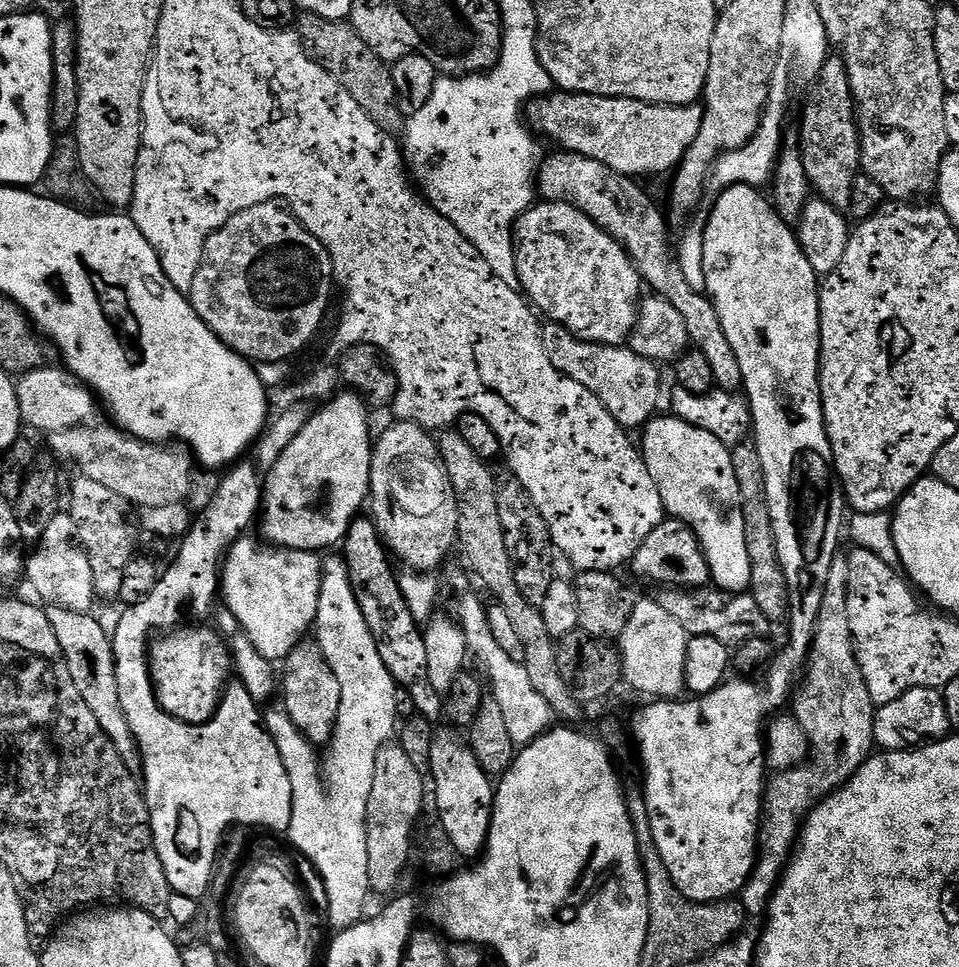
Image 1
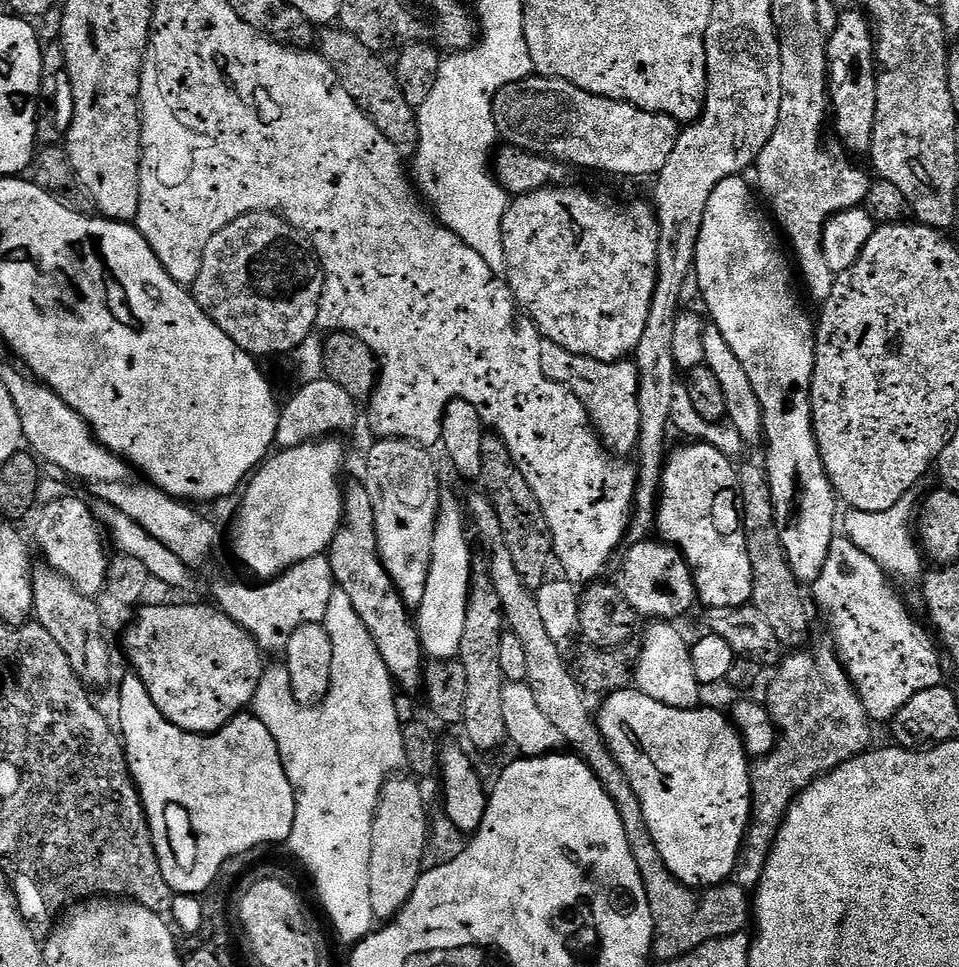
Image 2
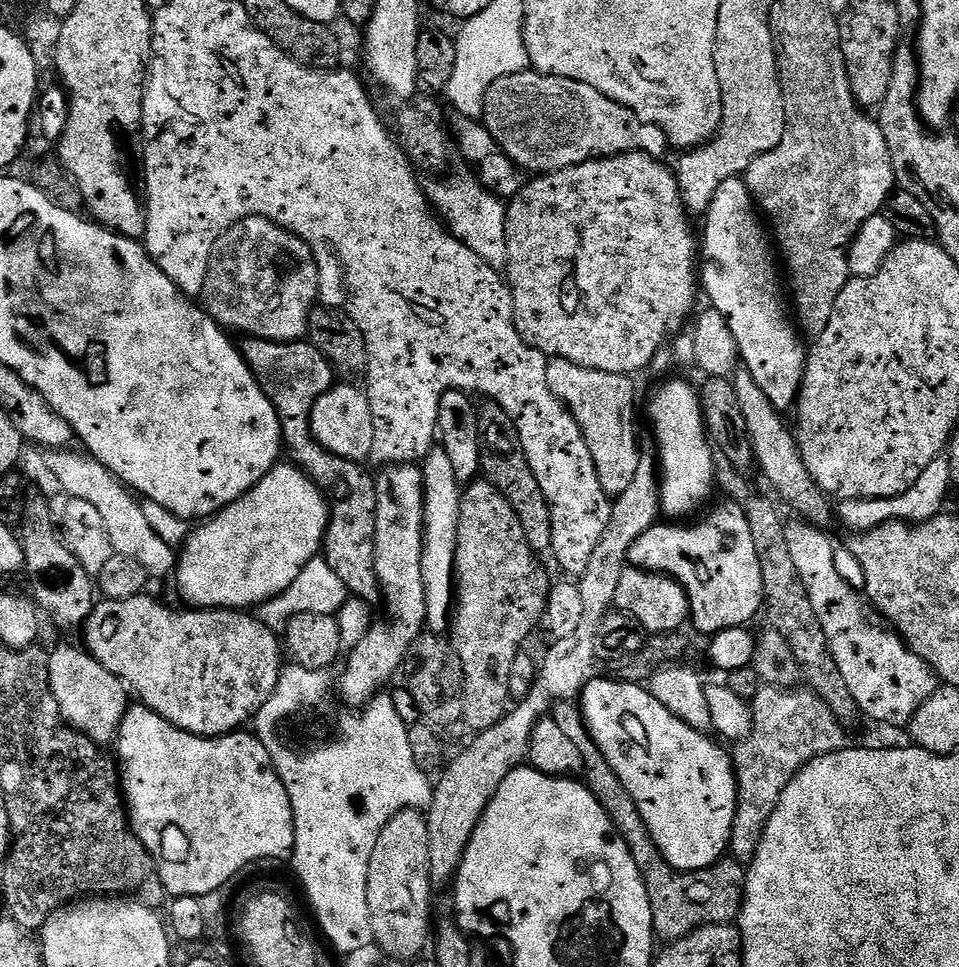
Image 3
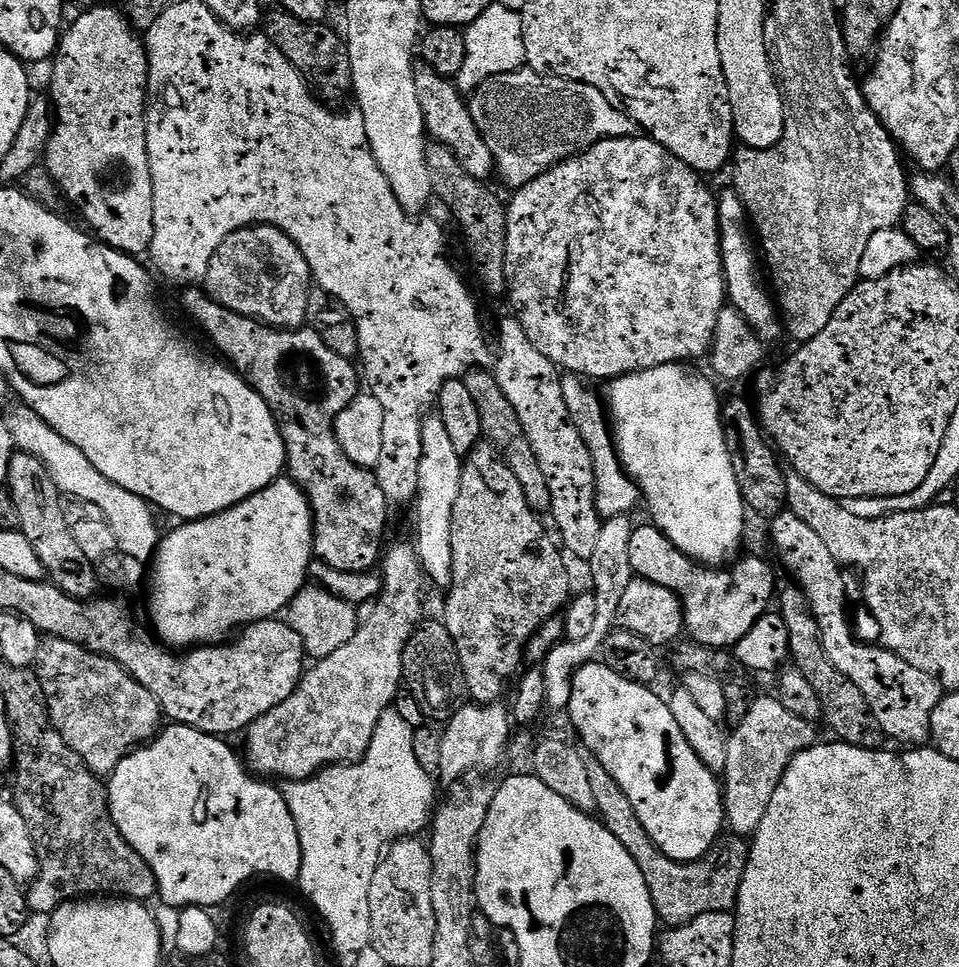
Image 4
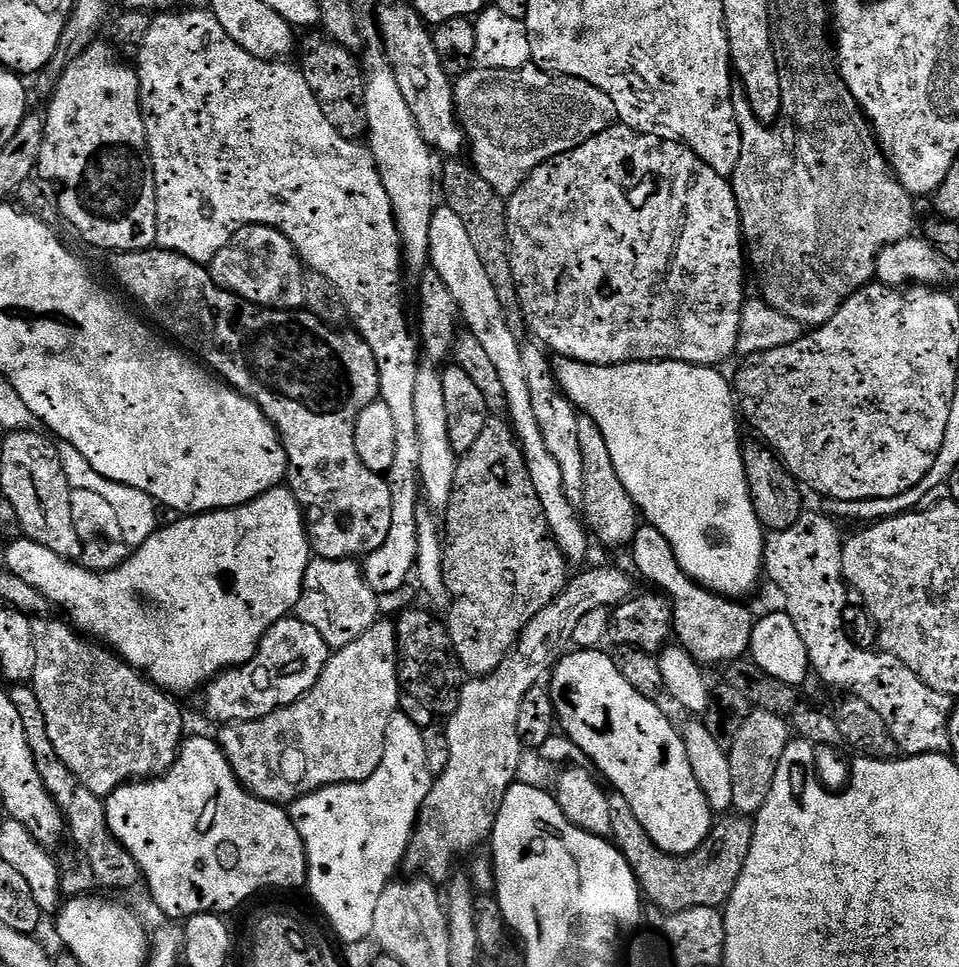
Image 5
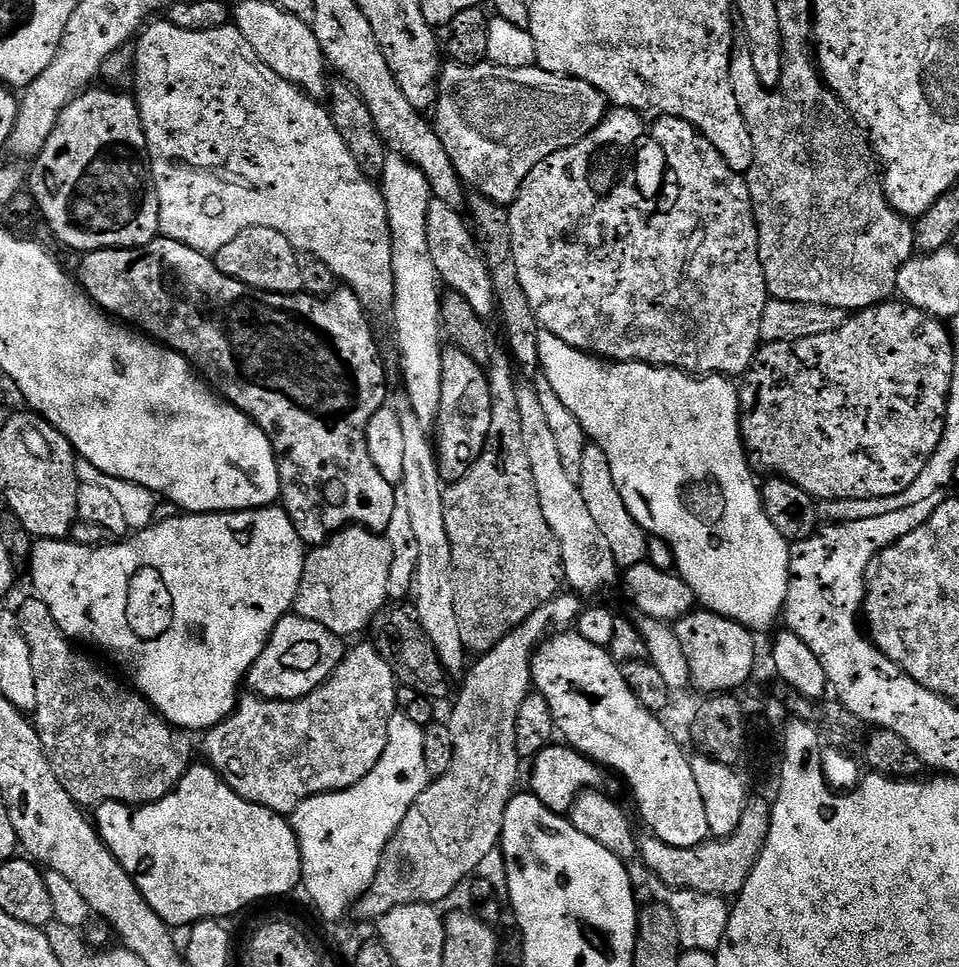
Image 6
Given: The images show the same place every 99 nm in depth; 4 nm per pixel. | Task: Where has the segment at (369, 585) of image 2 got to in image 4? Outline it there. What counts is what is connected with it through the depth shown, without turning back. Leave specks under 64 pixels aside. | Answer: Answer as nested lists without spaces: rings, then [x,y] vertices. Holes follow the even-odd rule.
[[[189,287],[185,292],[188,293],[184,296],[184,308],[189,318],[212,339],[213,346],[221,352],[217,353],[264,399],[266,406],[270,406],[276,415],[276,423],[280,426],[280,436],[284,439],[288,455],[287,475],[295,480],[312,507],[314,552],[319,563],[339,572],[373,571],[382,560],[390,505],[386,494],[382,494],[382,486],[378,486],[375,471],[350,462],[336,437],[336,420],[342,410],[346,410],[350,402],[356,400],[362,388],[362,376],[357,365],[352,360],[334,354],[334,350],[330,350],[330,346],[326,346],[326,342],[322,342],[320,335],[312,328],[274,328],[222,307],[199,287]]]

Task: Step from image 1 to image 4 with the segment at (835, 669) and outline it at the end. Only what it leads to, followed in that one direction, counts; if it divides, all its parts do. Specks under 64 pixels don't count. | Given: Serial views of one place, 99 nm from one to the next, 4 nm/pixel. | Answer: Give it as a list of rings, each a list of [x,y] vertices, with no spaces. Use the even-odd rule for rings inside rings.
[[[775,695],[764,696],[749,706],[740,725],[728,736],[728,762],[722,773],[724,819],[735,835],[755,837],[762,818],[766,818],[766,810],[770,810],[770,798],[774,798],[774,790],[778,790],[790,762],[799,752],[817,743],[816,728],[813,721],[790,714]]]

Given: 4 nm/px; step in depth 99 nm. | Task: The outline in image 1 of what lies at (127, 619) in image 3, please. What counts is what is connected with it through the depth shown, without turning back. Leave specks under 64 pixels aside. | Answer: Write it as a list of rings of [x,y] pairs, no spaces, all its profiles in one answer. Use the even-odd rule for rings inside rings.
[[[181,626],[157,639],[150,648],[156,701],[174,718],[187,724],[204,724],[212,719],[230,683],[228,675],[232,676],[234,672],[232,653],[226,640],[204,627],[208,626]]]

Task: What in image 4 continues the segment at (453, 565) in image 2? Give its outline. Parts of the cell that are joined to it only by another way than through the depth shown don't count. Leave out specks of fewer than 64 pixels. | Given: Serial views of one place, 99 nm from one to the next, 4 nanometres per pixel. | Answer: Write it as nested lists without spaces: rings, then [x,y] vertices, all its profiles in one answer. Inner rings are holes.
[[[429,414],[422,426],[422,462],[418,462],[418,494],[414,501],[416,508],[416,537],[414,543],[420,565],[424,567],[425,577],[432,580],[441,590],[452,583],[452,563],[454,546],[452,545],[452,523],[454,522],[454,504],[462,490],[462,454],[454,450],[454,445],[446,431],[446,425],[438,414]]]

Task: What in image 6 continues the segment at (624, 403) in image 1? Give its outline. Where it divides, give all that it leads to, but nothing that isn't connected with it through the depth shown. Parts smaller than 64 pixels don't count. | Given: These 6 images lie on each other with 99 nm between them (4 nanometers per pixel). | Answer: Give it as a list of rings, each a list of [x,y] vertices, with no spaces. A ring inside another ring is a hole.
[[[588,442],[584,445],[578,465],[578,483],[582,490],[582,499],[586,502],[586,507],[590,510],[598,530],[602,530],[602,535],[606,538],[617,565],[627,570],[635,564],[645,563],[649,537],[632,517],[630,510],[626,510],[626,502],[622,502],[622,494],[618,494],[618,486],[614,486],[614,474],[610,474],[610,462],[597,444]]]

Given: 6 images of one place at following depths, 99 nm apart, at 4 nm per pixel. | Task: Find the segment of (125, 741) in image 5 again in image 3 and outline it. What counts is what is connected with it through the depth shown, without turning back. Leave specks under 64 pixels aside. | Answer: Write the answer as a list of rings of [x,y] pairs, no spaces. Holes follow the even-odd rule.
[[[83,647],[51,649],[48,657],[50,690],[58,702],[60,719],[67,727],[88,736],[98,746],[108,746],[120,734],[120,724],[129,710],[130,689],[113,672],[106,670]]]

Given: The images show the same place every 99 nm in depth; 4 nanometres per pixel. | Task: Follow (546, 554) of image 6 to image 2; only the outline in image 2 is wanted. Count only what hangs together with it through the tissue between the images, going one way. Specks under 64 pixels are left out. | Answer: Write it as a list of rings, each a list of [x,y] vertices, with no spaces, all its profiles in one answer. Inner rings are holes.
[[[484,570],[477,571],[469,589],[467,620],[458,659],[466,669],[466,682],[469,683],[461,725],[471,744],[478,750],[494,750],[507,739],[502,703],[506,681],[497,659],[505,624],[503,608],[500,607],[500,598],[492,585],[491,575]]]

